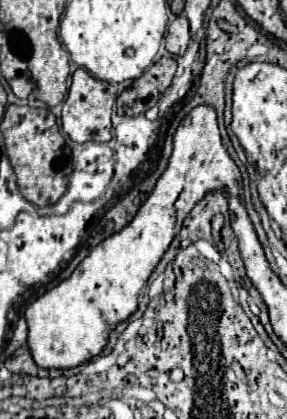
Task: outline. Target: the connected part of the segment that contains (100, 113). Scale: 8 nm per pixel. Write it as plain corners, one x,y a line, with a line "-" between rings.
77,68
71,76
71,88
63,102
61,124
65,134
75,142
107,142
111,138
111,110
117,98
117,88
109,82
93,78
87,70

